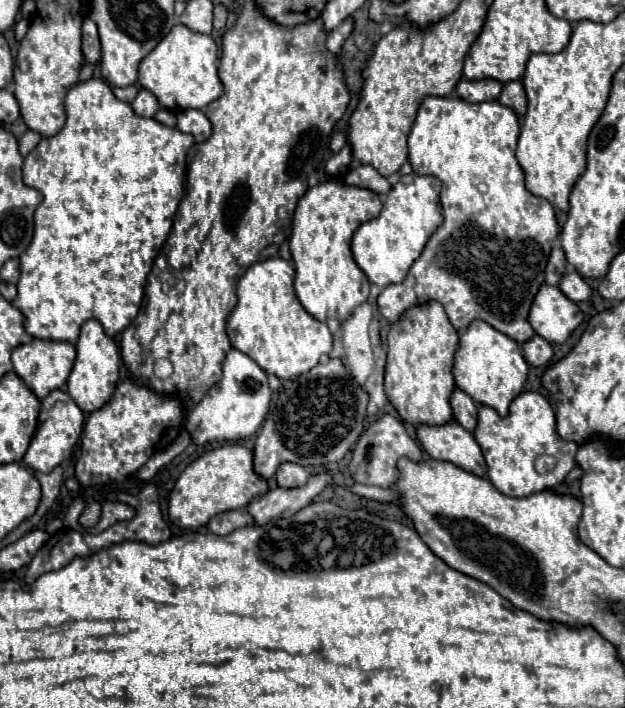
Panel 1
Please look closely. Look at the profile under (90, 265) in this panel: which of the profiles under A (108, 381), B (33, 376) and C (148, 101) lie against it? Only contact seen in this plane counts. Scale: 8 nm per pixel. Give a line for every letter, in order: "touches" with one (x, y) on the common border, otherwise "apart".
A: touches (100, 323)
B: touches (55, 340)
C: touches (137, 113)

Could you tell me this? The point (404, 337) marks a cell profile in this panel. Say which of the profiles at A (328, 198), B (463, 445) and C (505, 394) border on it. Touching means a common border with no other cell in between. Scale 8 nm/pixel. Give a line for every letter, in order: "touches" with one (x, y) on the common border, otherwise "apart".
A: apart
B: touches (434, 424)
C: touches (452, 362)

